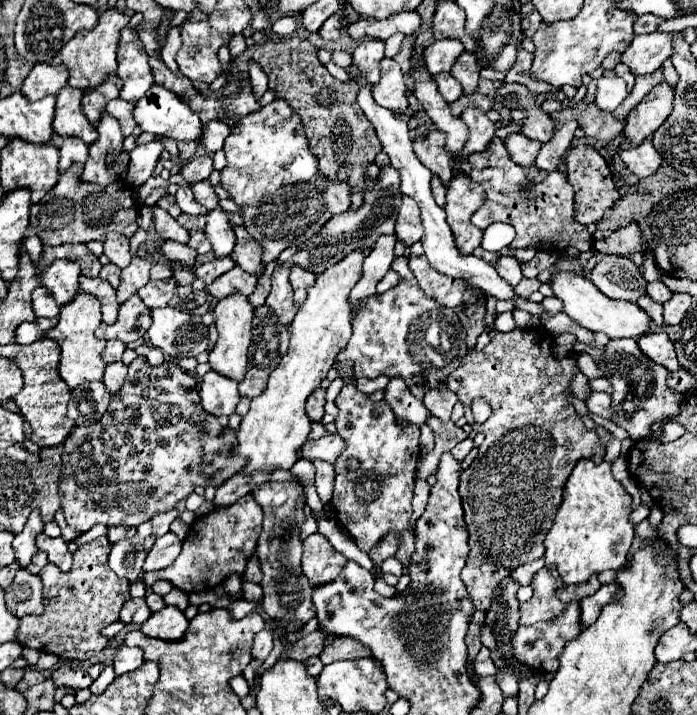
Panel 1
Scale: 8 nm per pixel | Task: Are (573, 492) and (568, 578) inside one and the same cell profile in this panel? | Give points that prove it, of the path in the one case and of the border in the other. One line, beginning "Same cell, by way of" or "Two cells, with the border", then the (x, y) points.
Same cell, by way of (573, 512), (593, 538), (577, 575)

